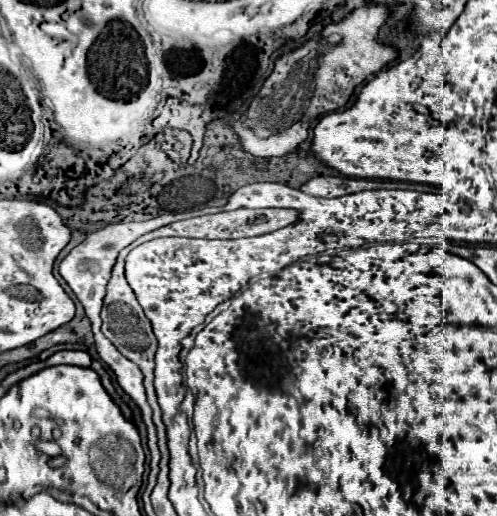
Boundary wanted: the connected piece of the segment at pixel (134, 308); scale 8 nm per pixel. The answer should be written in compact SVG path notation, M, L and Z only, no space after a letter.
M130 250L120 252L118 262L112 270L112 280L108 284L104 308L102 308L102 322L104 322L102 332L128 360L134 360L142 368L146 390L150 390L150 388L154 388L154 354L158 348L158 340L156 340L152 326L150 326L150 320L144 316L144 310L140 308L132 288L124 288L124 258L128 256L128 252Z

